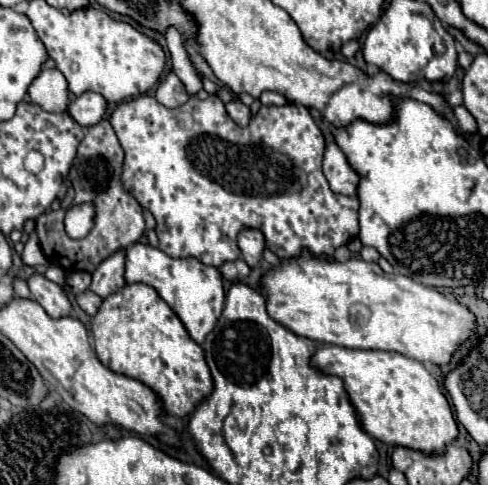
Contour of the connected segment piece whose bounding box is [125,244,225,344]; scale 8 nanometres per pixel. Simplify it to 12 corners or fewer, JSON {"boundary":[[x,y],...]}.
{"boundary":[[127,248],[125,280],[153,286],[201,344],[225,304],[219,268]]}

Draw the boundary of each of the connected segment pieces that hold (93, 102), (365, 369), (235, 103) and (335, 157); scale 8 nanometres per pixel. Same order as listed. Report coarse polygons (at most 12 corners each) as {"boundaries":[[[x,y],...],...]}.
{"boundaries":[[[101,94],[77,96],[67,114],[83,128],[105,116]],[[321,346],[369,436],[443,454],[459,430],[437,378],[399,352]],[[233,98],[225,110],[239,126],[251,120],[249,108]],[[335,142],[325,148],[323,174],[333,192],[355,196],[359,174]]]}

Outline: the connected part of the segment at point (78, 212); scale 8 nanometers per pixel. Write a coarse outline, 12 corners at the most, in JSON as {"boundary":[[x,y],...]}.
{"boundary":[[91,204],[67,210],[67,234],[87,236],[93,228]]}

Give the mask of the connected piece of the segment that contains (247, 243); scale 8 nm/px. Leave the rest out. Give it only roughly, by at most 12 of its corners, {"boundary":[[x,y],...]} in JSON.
{"boundary":[[261,230],[239,234],[241,258],[251,268],[267,248]]}

